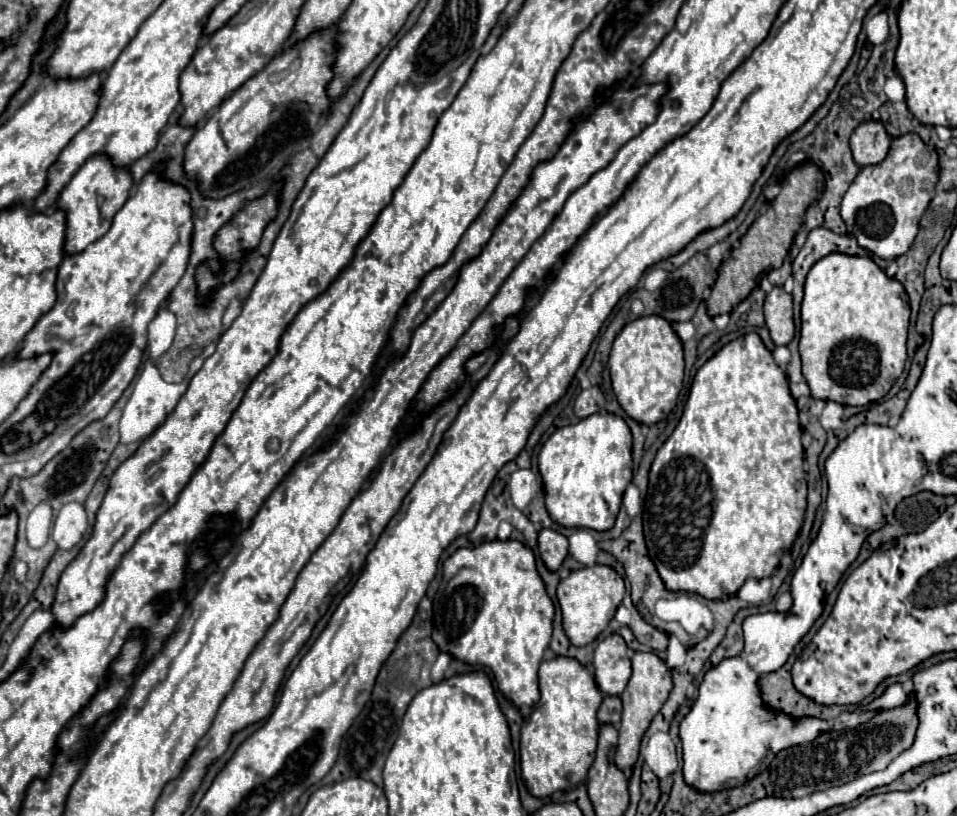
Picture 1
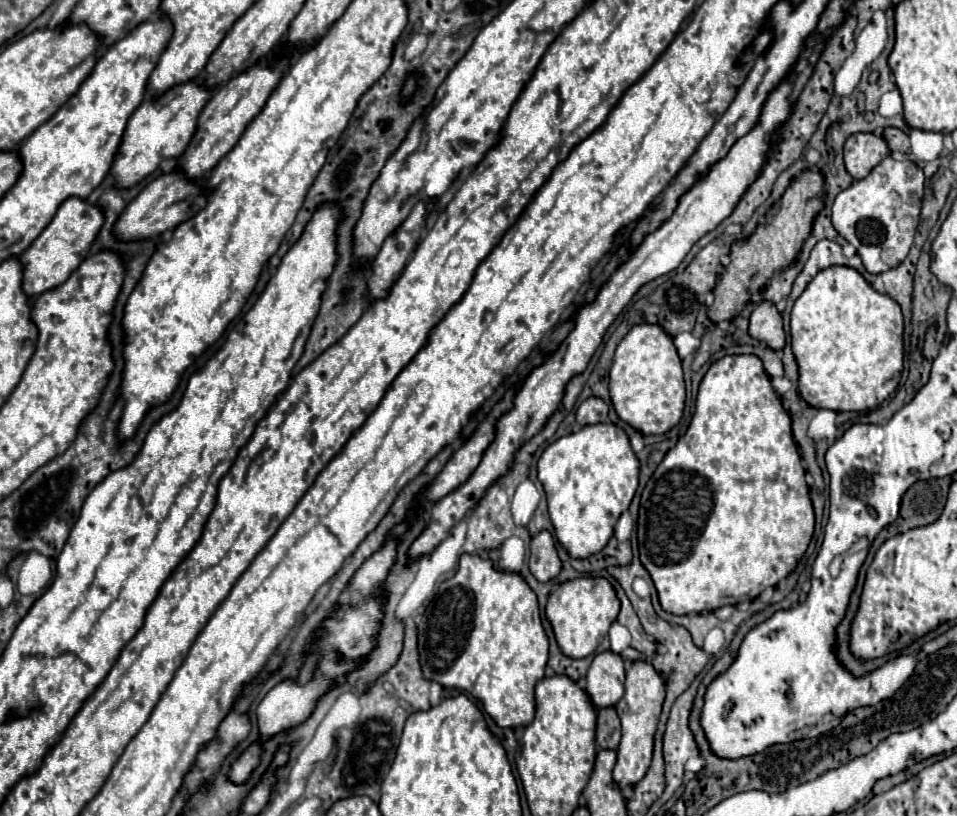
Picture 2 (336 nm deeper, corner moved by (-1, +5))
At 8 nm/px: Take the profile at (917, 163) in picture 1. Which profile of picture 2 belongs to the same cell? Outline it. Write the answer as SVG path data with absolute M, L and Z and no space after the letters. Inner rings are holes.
M892 157L880 161L868 177L854 181L848 189L838 193L832 205L832 225L848 243L858 249L868 273L884 273L898 267L906 259L918 227L922 193L922 169L910 159L896 161Z

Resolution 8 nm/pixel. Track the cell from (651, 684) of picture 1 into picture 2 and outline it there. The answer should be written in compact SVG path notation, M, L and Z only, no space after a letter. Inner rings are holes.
M634 661L626 671L626 693L616 705L622 721L622 741L618 747L618 761L614 765L614 781L620 789L634 787L648 771L654 749L654 733L664 703L664 681L660 673L646 661Z

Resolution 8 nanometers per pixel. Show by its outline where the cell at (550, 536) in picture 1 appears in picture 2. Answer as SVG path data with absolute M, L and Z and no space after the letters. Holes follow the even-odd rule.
M548 531L532 537L530 543L530 571L538 581L550 581L558 577L562 565L554 547L554 539Z

